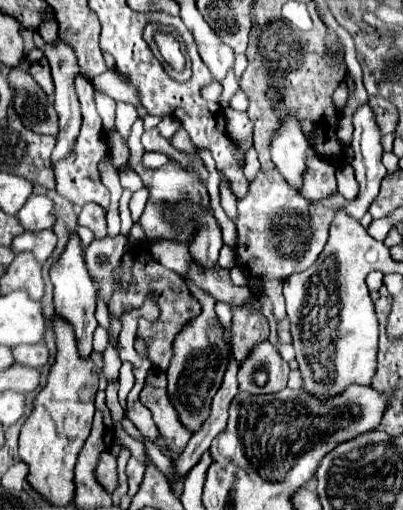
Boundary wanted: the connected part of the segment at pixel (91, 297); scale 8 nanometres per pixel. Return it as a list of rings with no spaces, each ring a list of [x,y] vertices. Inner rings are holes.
[[[76,233],[70,235],[70,241],[68,241],[66,251],[62,253],[60,261],[52,265],[50,279],[52,279],[52,285],[54,285],[56,315],[72,325],[74,335],[76,335],[76,343],[78,343],[78,349],[80,349],[80,357],[86,359],[86,357],[92,355],[92,335],[94,335],[94,331],[98,327],[98,321],[94,317],[94,311],[96,311],[96,289],[94,289],[94,283],[92,283],[90,273],[86,269],[84,251],[82,251],[82,245],[80,245],[80,239],[76,237]]]

